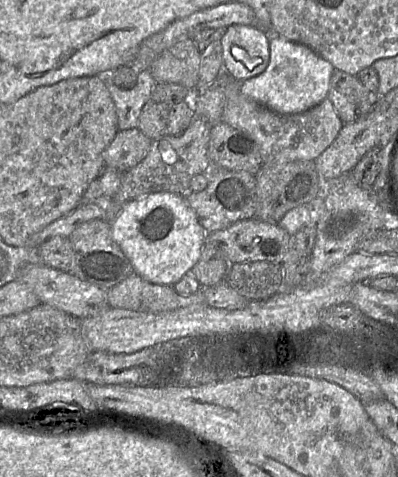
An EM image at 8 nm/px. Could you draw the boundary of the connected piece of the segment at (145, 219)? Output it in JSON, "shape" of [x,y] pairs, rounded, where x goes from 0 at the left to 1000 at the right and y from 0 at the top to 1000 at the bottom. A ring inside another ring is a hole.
{"shape":[[[402,403],[317,423],[279,470],[279,495],[329,549],[339,574],[384,595],[437,600],[497,549],[520,486],[460,411]]]}

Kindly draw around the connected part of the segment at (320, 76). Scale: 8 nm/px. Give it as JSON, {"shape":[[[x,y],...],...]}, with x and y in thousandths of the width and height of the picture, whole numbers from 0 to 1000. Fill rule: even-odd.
{"shape":[[[678,71],[678,126],[671,143],[648,159],[606,172],[603,191],[611,199],[698,239],[754,239],[789,226],[824,205],[829,168],[839,149],[842,143],[829,130],[774,96]]]}

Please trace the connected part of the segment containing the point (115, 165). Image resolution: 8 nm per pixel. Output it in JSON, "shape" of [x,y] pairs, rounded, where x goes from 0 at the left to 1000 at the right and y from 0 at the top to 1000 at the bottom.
{"shape":[[[347,268],[294,277],[259,319],[264,352],[317,361],[349,344],[372,323],[382,294]]]}

